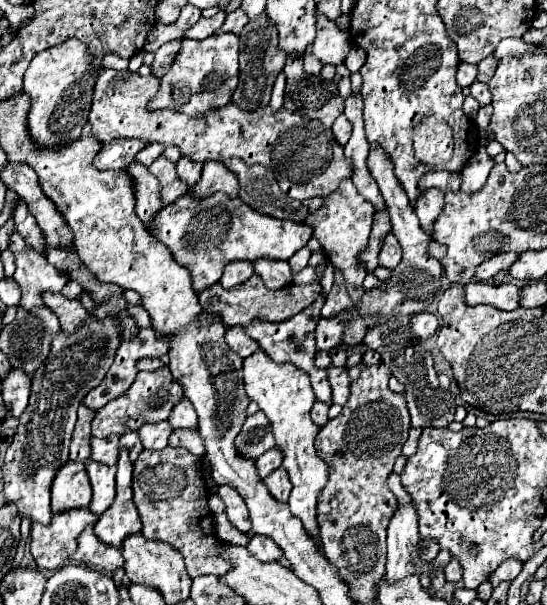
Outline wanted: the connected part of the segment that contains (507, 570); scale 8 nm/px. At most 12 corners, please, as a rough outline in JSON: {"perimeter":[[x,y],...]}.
{"perimeter":[[518,560],[502,562],[492,574],[492,588],[520,574]]}

